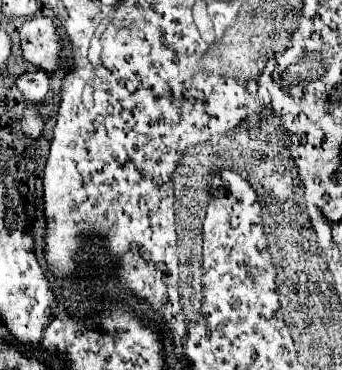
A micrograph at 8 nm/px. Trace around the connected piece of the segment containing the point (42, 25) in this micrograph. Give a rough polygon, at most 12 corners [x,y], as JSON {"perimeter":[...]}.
{"perimeter":[[35,16],[19,34],[25,60],[47,72],[61,44],[51,18]]}

